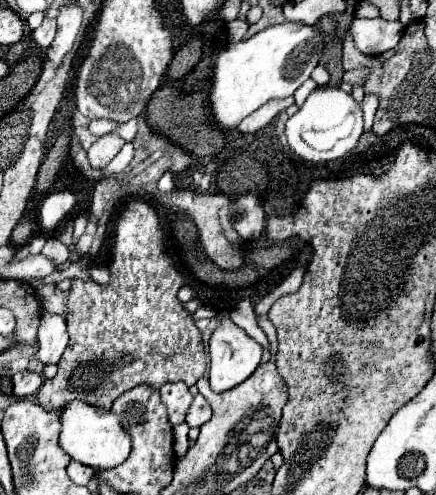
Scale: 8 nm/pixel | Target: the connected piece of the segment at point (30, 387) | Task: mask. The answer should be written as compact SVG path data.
M22 370L22 372L16 372L12 376L12 384L14 384L16 396L32 396L42 388L44 382L42 382L40 374L30 372L30 370Z

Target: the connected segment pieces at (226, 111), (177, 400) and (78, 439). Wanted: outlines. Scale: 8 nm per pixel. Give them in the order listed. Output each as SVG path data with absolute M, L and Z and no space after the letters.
M284 22L258 32L246 42L230 44L212 64L212 78L208 88L208 108L216 128L234 130L246 116L274 98L288 98L294 90L310 78L324 48L324 34L314 26Z
M172 382L172 384L164 384L160 388L160 396L162 402L168 408L168 418L172 424L180 424L186 418L186 412L194 400L194 396L190 394L188 386L184 382Z
M72 400L68 406L64 406L58 412L58 420L60 420L58 444L72 460L80 464L86 464L92 468L114 468L122 464L130 454L130 440L120 420L102 408L88 406L80 400Z

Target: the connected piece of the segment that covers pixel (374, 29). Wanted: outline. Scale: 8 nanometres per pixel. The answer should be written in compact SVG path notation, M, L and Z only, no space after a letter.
M354 18L350 32L360 52L368 56L378 56L396 48L400 36L404 34L404 26L398 20L388 22L384 18L374 18L374 20Z

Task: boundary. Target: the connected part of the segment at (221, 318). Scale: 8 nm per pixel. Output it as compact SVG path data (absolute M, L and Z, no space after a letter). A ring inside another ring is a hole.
M218 312L218 326L210 338L208 350L210 350L210 388L212 392L226 392L234 386L238 386L240 382L244 382L260 364L260 356L262 356L262 346L258 342L254 342L242 328L238 328L232 320L230 314Z

